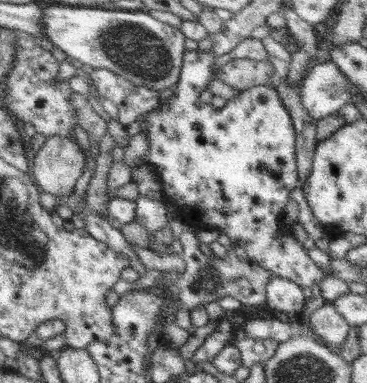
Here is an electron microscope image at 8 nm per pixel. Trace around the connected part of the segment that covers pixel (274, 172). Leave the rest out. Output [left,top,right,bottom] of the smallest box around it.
[141,50,326,288]

